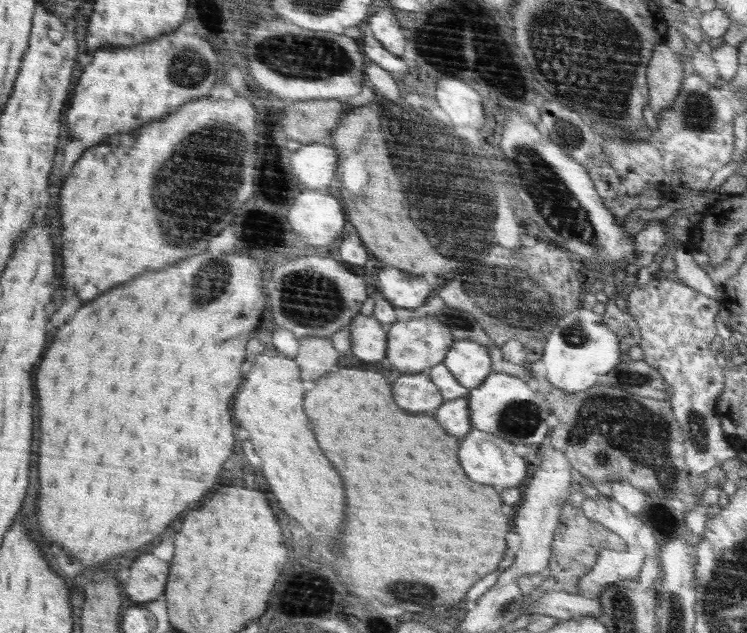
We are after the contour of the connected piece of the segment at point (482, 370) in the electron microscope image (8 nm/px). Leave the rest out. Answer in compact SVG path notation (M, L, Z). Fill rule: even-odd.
M454 341L441 363L470 391L482 386L493 372L487 347L474 341Z

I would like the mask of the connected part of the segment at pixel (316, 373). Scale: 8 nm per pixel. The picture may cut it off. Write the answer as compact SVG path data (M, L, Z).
M329 337L301 338L299 342L295 358L298 358L298 366L304 368L302 374L306 374L308 380L322 378L336 364L336 360L342 358Z

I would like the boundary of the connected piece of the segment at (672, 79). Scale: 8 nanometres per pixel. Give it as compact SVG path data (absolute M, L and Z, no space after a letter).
M666 43L657 46L653 60L649 62L648 77L649 106L658 118L659 114L672 104L685 77L680 60Z

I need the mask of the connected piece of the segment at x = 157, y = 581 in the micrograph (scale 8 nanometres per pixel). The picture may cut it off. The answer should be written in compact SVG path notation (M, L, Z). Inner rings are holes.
M144 554L130 566L130 575L124 580L124 592L132 602L151 603L162 594L168 580L168 562L152 554Z

